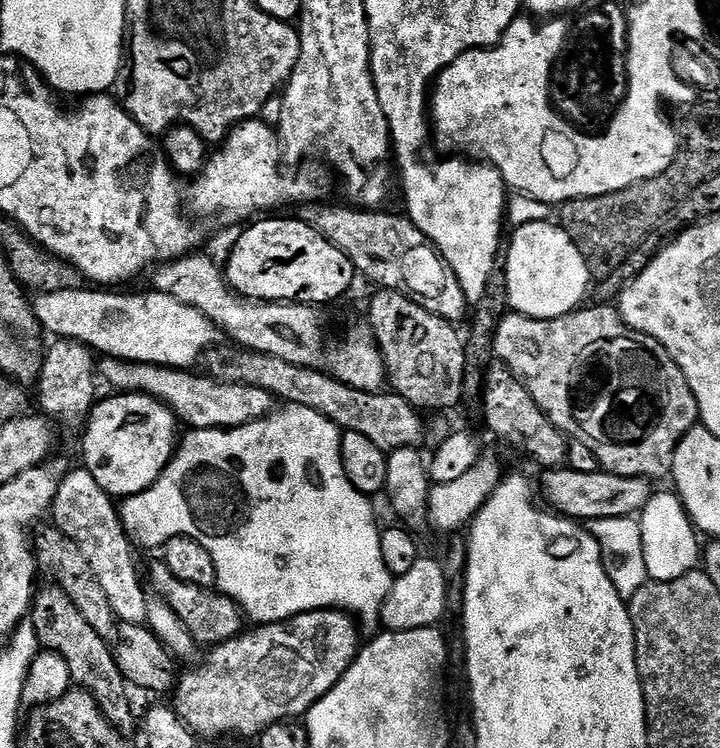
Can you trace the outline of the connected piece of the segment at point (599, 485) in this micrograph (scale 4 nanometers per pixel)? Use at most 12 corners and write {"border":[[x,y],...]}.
{"border":[[545,471],[551,511],[577,522],[635,517],[654,495],[641,476]]}

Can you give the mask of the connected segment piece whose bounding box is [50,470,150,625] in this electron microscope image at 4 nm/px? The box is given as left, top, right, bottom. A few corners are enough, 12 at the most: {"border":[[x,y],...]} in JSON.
{"border":[[69,471],[51,523],[78,542],[120,624],[150,600],[113,497]]}

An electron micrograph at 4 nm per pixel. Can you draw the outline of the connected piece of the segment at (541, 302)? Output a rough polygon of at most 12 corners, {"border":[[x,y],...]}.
{"border":[[553,221],[515,227],[509,309],[553,320],[584,302],[585,258]]}

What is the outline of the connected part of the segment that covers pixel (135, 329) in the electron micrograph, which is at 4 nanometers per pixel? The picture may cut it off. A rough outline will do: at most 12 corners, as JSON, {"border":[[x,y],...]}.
{"border":[[147,290],[36,296],[41,329],[104,358],[195,369],[222,340]]}

